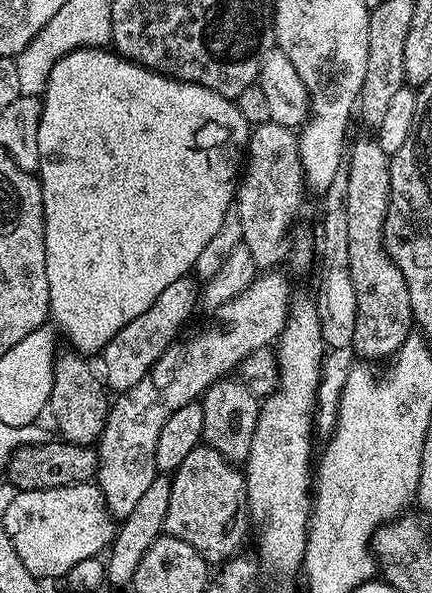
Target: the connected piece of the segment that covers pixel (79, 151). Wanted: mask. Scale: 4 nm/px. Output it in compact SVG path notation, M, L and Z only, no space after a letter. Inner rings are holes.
M88 46L82 50L71 52L67 56L63 56L55 64L55 68L51 68L51 76L49 83L45 85L45 93L41 103L41 119L39 120L39 156L41 164L39 167L39 177L41 179L41 191L43 192L43 212L45 213L45 255L47 256L47 288L49 289L49 313L52 321L57 321L57 326L63 333L69 337L68 345L72 349L80 352L82 355L90 356L96 352L104 351L105 345L110 342L113 337L119 333L127 324L131 324L131 320L135 320L135 316L143 316L143 312L147 312L147 308L151 308L151 304L155 304L155 300L159 300L159 292L164 292L166 288L171 288L171 284L175 284L175 280L186 277L194 269L196 261L199 260L199 254L210 243L215 232L222 227L223 216L226 215L229 206L234 205L235 191L239 178L239 171L243 166L243 155L247 150L247 143L251 133L251 123L243 120L243 116L239 112L236 101L231 98L219 96L219 92L215 92L211 88L203 88L194 82L180 82L177 78L168 78L166 74L156 74L153 70L139 65L137 62L131 62L127 58L122 58L120 54L109 48L98 48Z

